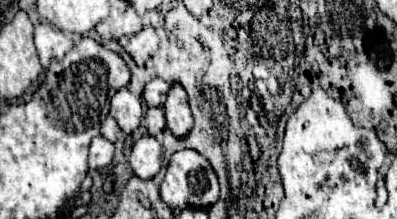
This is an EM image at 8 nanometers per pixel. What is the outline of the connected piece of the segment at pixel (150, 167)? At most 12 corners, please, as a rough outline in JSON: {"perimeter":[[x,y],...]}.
{"perimeter":[[152,135],[134,143],[128,161],[140,179],[160,169],[162,145]]}

